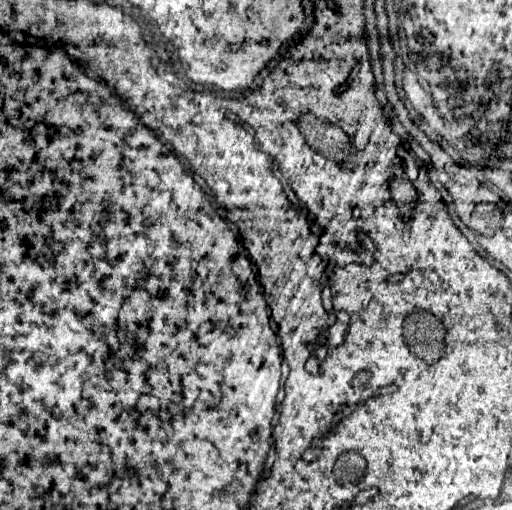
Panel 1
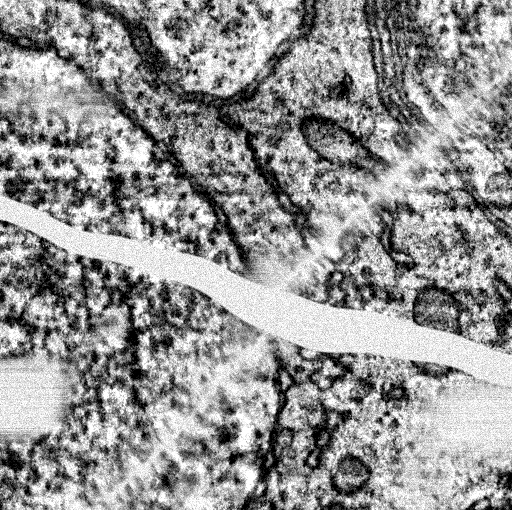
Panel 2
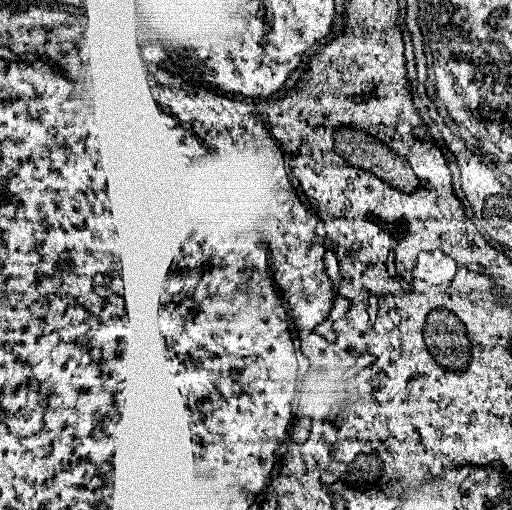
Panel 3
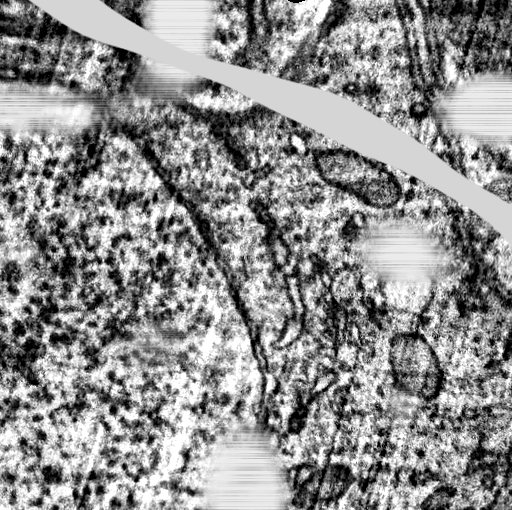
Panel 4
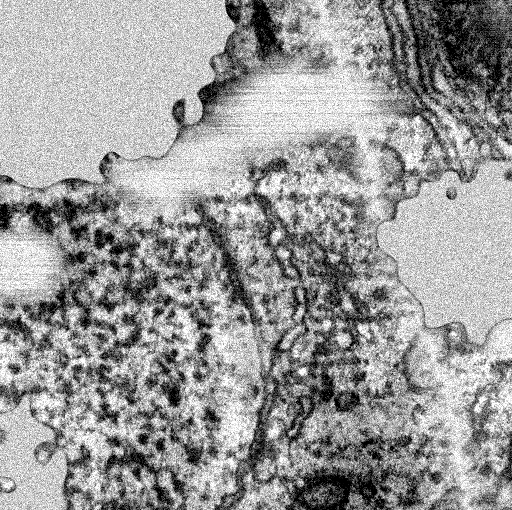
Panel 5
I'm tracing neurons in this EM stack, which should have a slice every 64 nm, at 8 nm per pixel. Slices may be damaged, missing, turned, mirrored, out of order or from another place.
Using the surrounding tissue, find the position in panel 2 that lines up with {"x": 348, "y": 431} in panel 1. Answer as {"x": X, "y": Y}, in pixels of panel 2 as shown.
{"x": 353, "y": 436}

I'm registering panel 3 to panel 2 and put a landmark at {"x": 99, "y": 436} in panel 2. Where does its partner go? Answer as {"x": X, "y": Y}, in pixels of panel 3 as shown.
{"x": 79, "y": 408}

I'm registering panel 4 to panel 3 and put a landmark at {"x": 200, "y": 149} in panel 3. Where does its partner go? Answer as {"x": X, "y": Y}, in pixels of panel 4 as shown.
{"x": 153, "y": 168}

